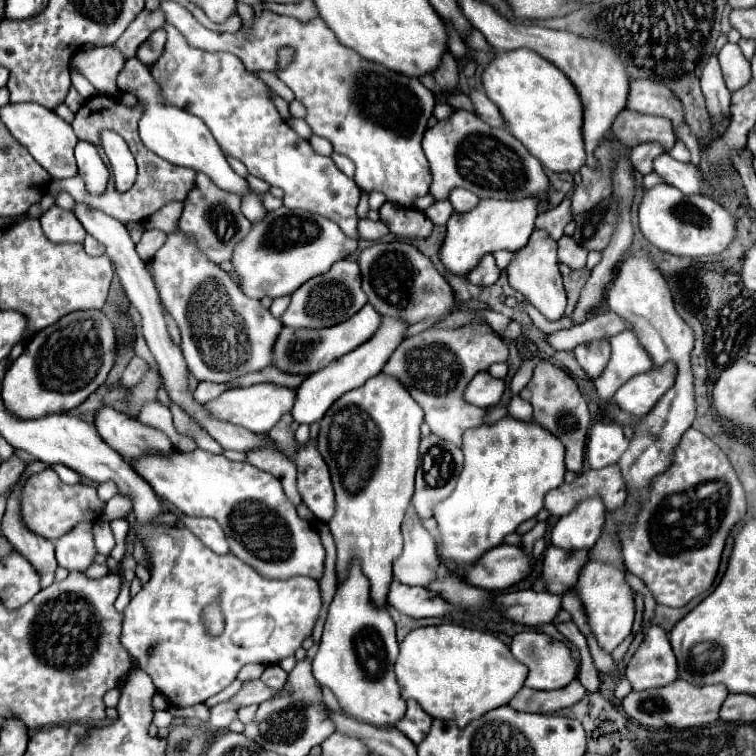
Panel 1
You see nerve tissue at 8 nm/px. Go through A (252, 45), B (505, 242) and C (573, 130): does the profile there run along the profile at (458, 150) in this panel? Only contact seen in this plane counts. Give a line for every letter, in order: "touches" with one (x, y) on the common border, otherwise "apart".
A: touches (426, 159)
B: touches (516, 199)
C: touches (525, 147)

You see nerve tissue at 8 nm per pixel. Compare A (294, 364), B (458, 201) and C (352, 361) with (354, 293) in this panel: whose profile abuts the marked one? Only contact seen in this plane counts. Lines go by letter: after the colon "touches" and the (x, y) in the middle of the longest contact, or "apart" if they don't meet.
A: touches (328, 326)
B: apart
C: apart

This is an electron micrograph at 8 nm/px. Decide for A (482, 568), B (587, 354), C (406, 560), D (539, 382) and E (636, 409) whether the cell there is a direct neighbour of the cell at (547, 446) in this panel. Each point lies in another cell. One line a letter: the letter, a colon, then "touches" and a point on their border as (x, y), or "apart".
A: touches (484, 553)
B: apart
C: touches (437, 547)
D: touches (557, 440)
E: apart

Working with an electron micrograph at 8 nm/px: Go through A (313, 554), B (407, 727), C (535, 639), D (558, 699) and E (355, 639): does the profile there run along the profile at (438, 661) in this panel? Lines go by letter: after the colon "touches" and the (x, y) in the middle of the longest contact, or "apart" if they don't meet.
A: apart
B: touches (421, 707)
C: touches (520, 663)
D: touches (515, 695)
E: touches (395, 674)

